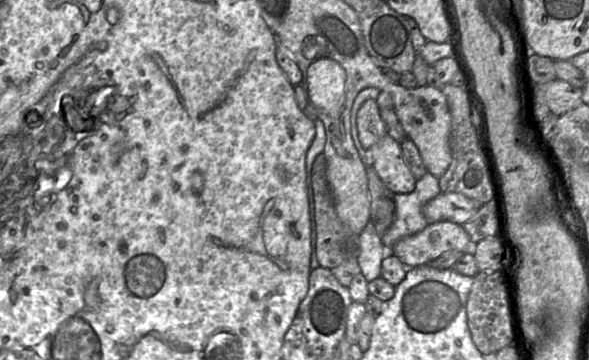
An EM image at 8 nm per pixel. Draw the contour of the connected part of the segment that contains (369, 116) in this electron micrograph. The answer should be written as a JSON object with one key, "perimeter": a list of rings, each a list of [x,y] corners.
{"perimeter":[[[366,100],[356,117],[359,141],[365,150],[370,149],[382,137],[388,135],[388,127],[380,116],[375,100]]]}

